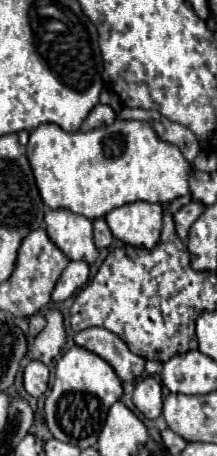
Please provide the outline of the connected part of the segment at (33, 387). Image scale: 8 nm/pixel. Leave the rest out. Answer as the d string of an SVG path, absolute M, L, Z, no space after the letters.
M30 361L24 369L24 389L32 397L42 397L48 389L50 371L42 361Z

